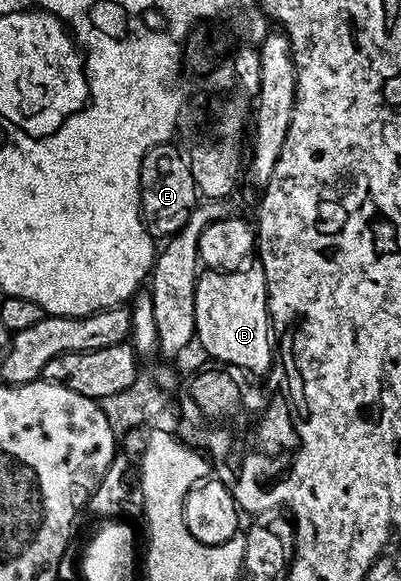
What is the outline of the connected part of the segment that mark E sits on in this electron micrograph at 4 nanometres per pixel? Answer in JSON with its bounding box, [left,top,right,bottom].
[140,143,200,240]

